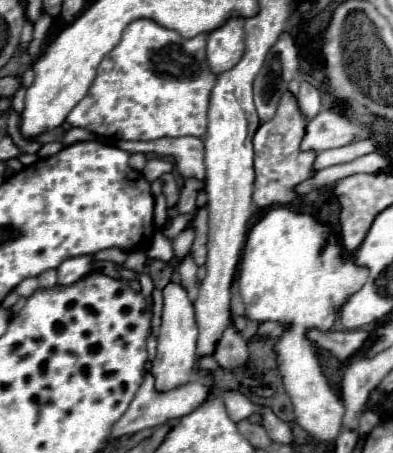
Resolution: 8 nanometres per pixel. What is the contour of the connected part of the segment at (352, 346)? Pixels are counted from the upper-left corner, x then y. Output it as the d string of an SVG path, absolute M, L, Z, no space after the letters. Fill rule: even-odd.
M310 329L308 339L314 341L318 347L332 351L340 361L350 359L356 355L366 339L370 337L368 331L356 329L356 331L320 331L320 329Z

